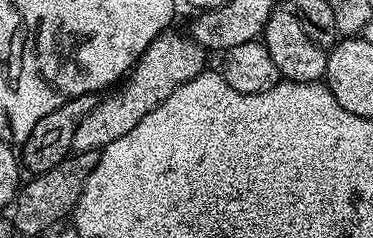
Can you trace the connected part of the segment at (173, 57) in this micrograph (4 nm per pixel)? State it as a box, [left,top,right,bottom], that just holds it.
[73,29,206,152]

